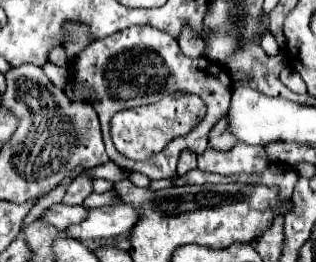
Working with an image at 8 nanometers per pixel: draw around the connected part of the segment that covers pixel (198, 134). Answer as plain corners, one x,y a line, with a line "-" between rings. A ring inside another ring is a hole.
134,25
134,27
124,29
124,31
114,33
110,37
104,37
100,41
90,43
74,59
76,63
72,61
70,79
92,89
90,103
94,105
98,119
100,119
100,125
102,125
106,153
118,167
128,169
128,171
142,171
150,179
170,179
172,175
176,175
176,163
178,163
180,151
190,149
194,153
202,153
206,149
210,129
228,111
230,95
232,95
232,81
230,81
230,75
220,65
210,63
206,57
200,57
200,59
194,59
194,61
188,61
188,59
190,57
184,57
180,53
176,39
170,37
168,33
164,33
156,27
150,27
150,25
-
182,59
186,63
182,63
182,65
172,63
172,61
182,61
-
174,91
200,95
202,101
208,107
204,121
192,133
172,139
158,155
150,157
144,163
122,157
115,149
112,139
110,139
110,119
112,119
112,115
118,113
118,111
130,109
130,107
156,103
156,101
160,101
160,99
156,99
156,95
164,97
164,95
170,95

